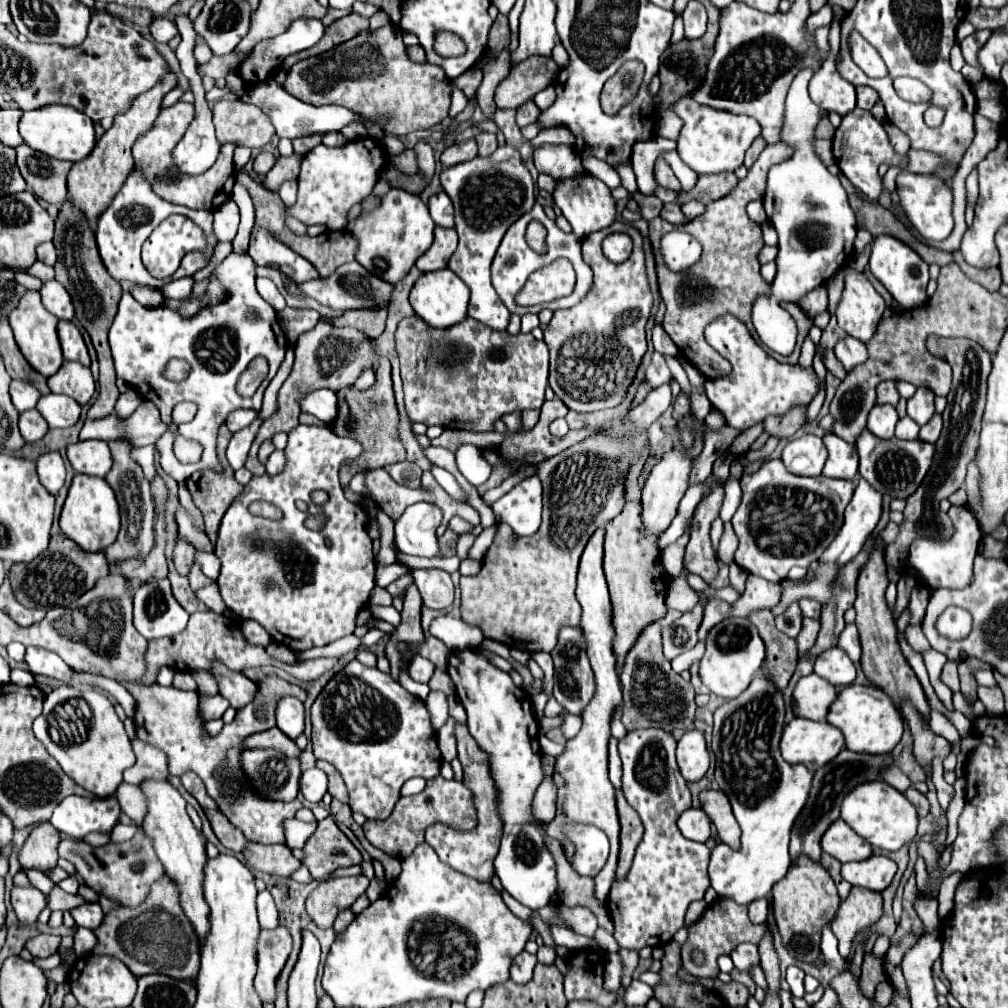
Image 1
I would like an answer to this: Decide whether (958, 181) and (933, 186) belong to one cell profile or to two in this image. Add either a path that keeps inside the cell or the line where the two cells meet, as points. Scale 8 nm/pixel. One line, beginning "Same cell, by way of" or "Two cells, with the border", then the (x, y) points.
Two cells, with the border (926, 239), (931, 239), (934, 241), (945, 241), (951, 235), (951, 232), (954, 230), (954, 196), (953, 191), (950, 187), (950, 183)

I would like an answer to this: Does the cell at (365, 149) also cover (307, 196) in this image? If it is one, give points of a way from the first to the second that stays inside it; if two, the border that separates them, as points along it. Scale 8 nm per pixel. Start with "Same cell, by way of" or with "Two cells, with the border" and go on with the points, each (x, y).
Same cell, by way of (333, 165)

